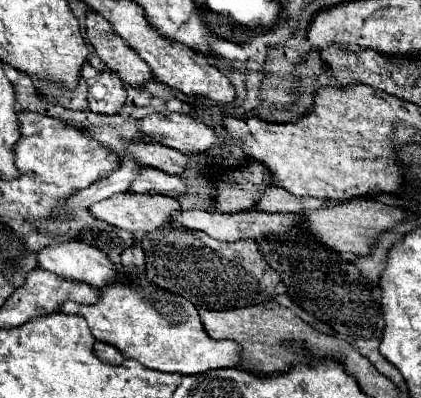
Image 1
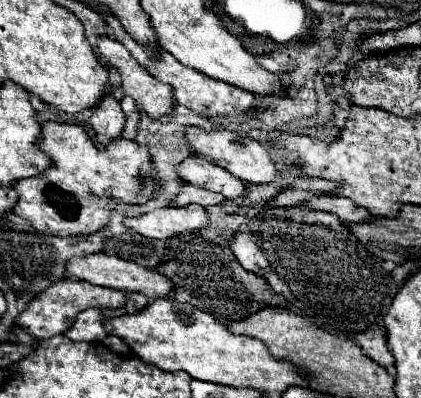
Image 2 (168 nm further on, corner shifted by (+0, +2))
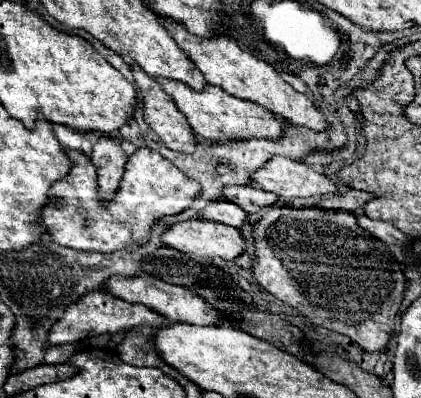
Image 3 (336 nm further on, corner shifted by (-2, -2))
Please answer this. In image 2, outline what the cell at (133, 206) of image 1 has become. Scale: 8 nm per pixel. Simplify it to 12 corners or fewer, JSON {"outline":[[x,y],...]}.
{"outline":[[200,205],[126,217],[126,227],[168,239],[208,223]]}

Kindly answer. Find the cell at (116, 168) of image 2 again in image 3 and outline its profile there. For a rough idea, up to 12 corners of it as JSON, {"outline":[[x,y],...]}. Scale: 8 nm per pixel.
{"outline":[[148,147],[126,163],[112,203],[80,151],[42,209],[52,241],[136,251],[200,185]]}

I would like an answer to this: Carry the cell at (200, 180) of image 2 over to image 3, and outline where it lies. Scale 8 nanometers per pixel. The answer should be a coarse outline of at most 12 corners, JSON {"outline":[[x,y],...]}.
{"outline":[[226,187],[224,197],[246,213],[274,205],[278,195],[256,187]]}

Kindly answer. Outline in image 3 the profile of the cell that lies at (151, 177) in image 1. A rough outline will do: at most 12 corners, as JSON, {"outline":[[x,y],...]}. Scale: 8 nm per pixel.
{"outline":[[214,201],[202,211],[210,221],[242,229],[248,213],[230,201]]}

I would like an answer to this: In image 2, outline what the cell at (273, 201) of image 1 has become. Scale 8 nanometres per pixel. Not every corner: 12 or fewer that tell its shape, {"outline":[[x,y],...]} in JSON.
{"outline":[[312,197],[304,207],[360,223],[370,213],[346,197]]}

